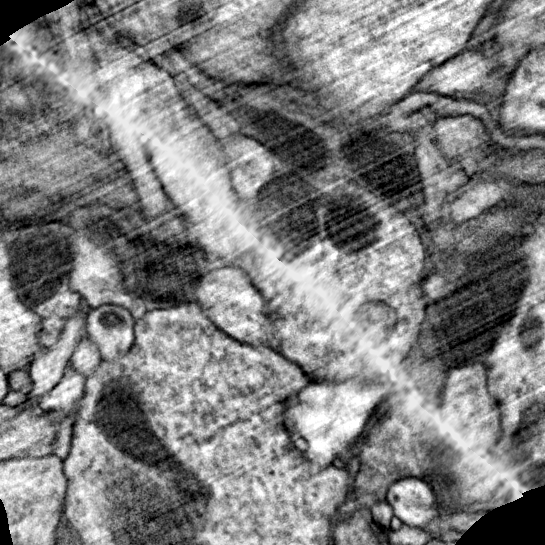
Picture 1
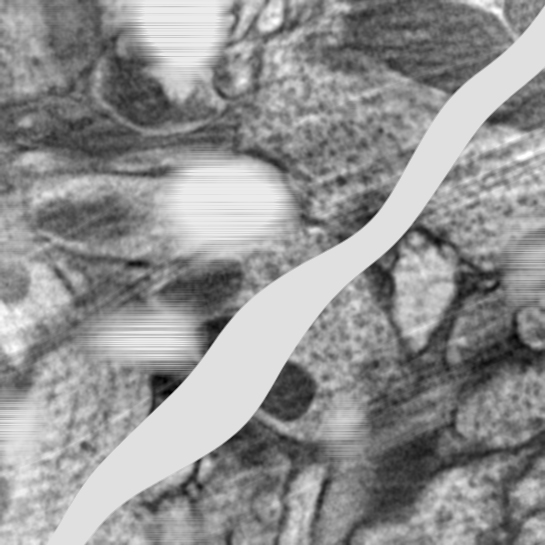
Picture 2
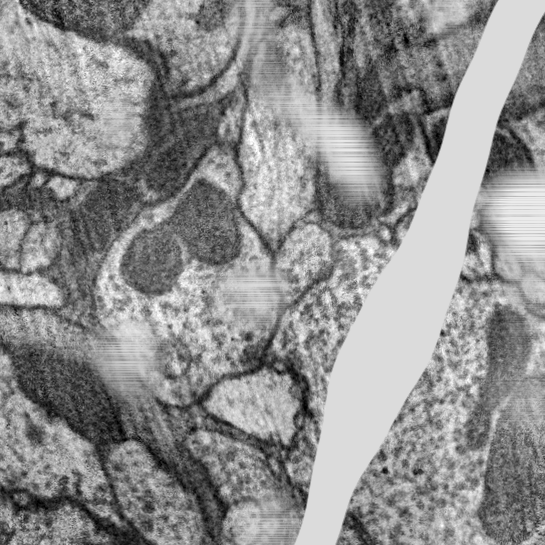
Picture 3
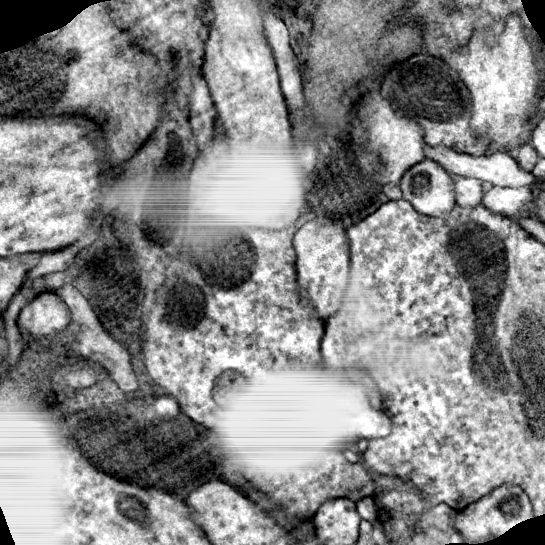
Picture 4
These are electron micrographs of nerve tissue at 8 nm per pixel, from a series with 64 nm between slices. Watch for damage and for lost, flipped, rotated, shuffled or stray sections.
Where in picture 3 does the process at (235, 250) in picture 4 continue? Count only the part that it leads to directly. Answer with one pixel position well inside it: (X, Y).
(190, 270)

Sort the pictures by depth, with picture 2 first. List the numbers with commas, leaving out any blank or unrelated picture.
2, 3, 1, 4

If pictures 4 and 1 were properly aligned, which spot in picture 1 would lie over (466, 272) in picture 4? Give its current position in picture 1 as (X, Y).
(144, 417)

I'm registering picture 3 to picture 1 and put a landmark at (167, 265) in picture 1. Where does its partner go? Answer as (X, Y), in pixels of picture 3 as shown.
(344, 201)

